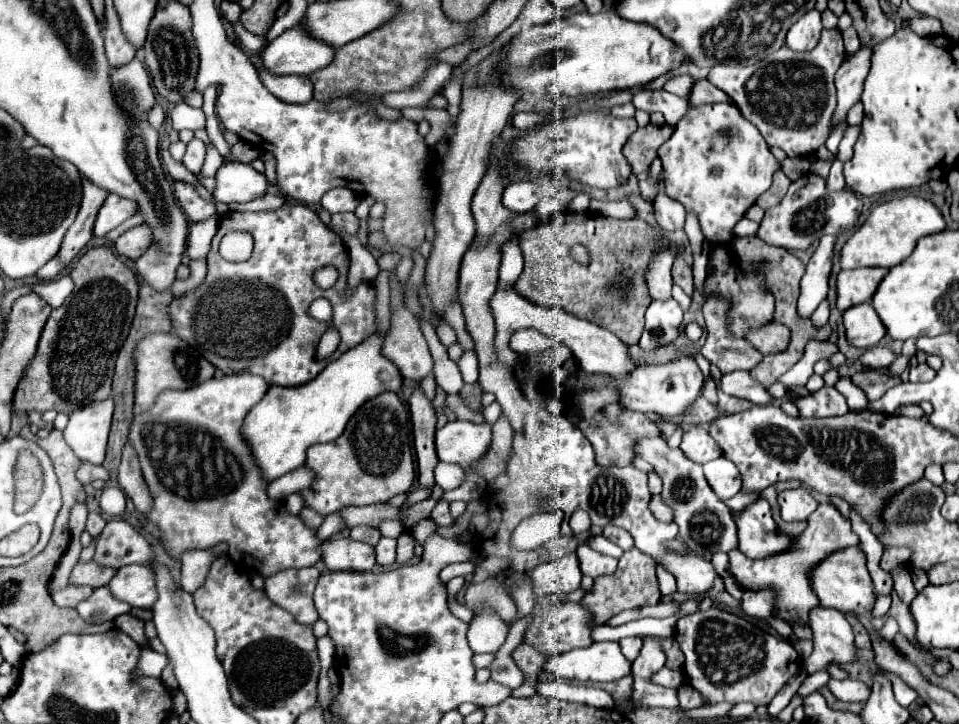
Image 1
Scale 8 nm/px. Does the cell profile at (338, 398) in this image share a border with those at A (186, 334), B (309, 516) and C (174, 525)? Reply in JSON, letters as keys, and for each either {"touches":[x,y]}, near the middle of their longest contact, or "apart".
{"A":{"touches":[325,367]},"B":"apart","C":{"touches":[246,442]}}

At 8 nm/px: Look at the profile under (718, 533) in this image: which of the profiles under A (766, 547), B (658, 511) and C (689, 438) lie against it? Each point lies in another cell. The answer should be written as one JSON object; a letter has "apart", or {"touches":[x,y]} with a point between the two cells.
{"A":{"touches":[736,533]},"B":{"touches":[668,507]},"C":{"touches":[688,457]}}

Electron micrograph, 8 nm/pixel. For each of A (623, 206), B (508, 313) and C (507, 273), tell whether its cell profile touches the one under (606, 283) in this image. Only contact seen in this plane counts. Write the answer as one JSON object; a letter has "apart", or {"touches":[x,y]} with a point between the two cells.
{"A":{"touches":[598,213]},"B":{"touches":[571,313]},"C":{"touches":[522,257]}}

